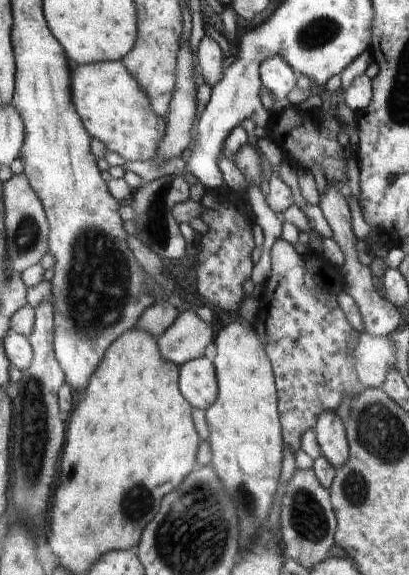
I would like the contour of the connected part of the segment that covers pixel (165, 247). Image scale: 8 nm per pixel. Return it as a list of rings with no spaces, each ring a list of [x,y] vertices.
[[[165,175],[147,183],[145,187],[139,188],[138,191],[130,199],[130,204],[135,211],[135,221],[137,223],[137,239],[149,247],[153,253],[157,253],[161,259],[169,261],[179,261],[185,255],[185,247],[187,243],[181,235],[179,222],[175,221],[171,215],[171,209],[179,203],[185,203],[189,200],[189,192],[191,184],[187,182],[185,177],[181,175]]]

